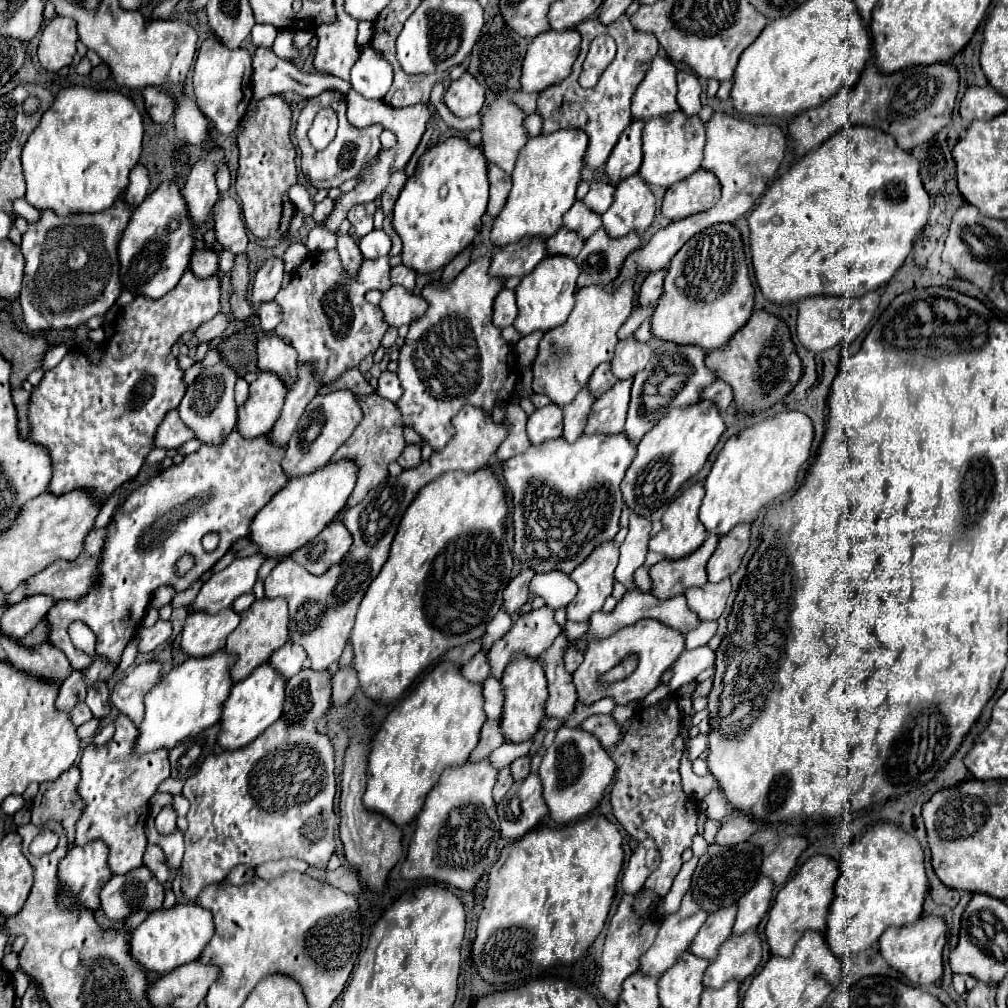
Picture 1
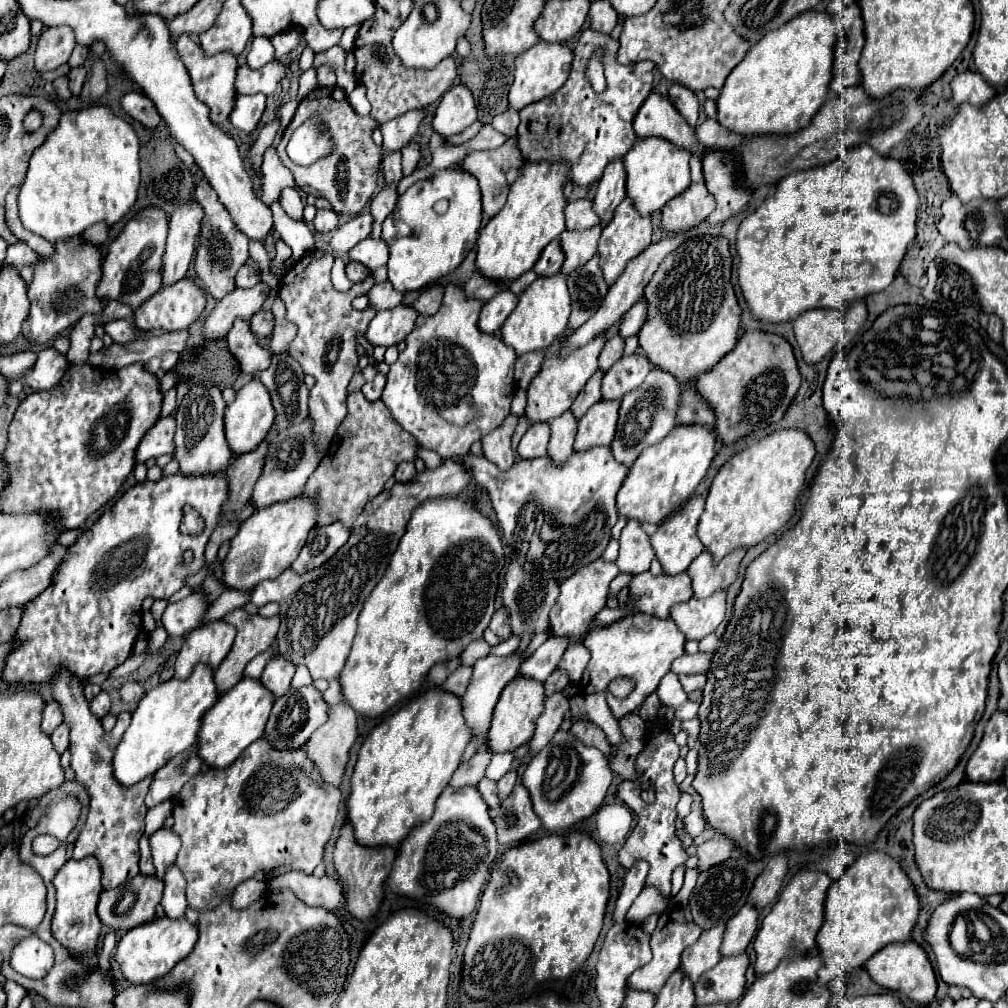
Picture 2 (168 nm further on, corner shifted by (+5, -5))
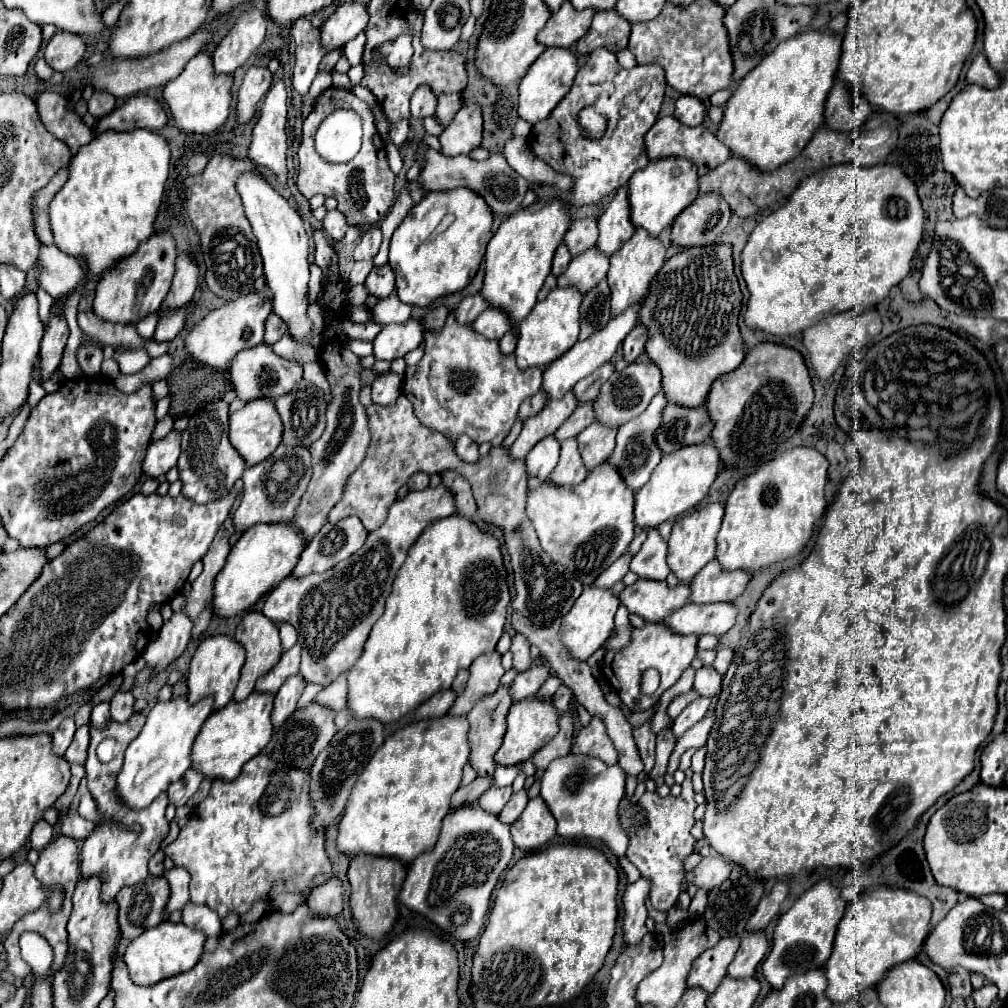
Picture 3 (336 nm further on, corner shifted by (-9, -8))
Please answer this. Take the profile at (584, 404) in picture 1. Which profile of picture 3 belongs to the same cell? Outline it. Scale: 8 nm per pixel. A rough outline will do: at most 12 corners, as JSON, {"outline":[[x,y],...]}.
{"outline":[[576,438],[562,442],[560,462],[546,482],[576,486],[588,476]]}

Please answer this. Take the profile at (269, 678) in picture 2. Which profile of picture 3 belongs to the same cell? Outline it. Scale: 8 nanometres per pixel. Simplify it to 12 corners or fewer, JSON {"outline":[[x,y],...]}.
{"outline":[[290,676],[274,696],[272,724],[278,730],[296,710],[304,678]]}

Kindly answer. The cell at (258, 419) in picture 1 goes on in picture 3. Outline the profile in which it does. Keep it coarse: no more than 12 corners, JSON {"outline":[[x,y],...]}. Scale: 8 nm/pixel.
{"outline":[[256,400],[230,414],[230,444],[246,466],[280,444],[274,402]]}

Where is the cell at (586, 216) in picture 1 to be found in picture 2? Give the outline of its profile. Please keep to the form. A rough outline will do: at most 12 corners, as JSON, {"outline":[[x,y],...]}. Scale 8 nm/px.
{"outline":[[602,227],[560,235],[568,275],[596,253]]}

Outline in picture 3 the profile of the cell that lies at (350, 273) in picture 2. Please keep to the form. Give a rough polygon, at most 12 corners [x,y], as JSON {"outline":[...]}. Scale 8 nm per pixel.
{"outline":[[390,266],[372,268],[364,288],[376,298],[394,292]]}

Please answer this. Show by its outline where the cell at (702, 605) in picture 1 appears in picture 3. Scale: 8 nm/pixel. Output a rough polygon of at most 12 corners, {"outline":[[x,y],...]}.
{"outline":[[684,604],[662,624],[676,634],[726,634],[734,604]]}

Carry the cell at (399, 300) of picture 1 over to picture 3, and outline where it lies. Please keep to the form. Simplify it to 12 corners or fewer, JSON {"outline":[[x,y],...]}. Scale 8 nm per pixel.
{"outline":[[422,322],[382,326],[376,360],[396,360],[424,340]]}

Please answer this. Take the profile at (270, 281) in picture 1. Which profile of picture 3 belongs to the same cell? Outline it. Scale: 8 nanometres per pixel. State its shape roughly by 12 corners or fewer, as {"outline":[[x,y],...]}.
{"outline":[[258,292],[208,312],[184,348],[198,364],[228,370],[258,346],[272,304]]}

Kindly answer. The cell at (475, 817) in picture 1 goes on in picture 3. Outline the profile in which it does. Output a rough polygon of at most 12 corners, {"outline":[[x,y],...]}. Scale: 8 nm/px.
{"outline":[[478,802],[444,818],[398,900],[462,942],[512,860]]}

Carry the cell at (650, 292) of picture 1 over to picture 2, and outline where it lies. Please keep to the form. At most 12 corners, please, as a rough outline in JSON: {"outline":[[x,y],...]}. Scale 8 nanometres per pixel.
{"outline":[[644,297],[632,305],[620,325],[624,339],[636,335],[646,323],[648,303]]}

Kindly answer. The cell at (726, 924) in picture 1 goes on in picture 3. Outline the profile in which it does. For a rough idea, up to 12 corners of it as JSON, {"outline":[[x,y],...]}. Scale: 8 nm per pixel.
{"outline":[[722,938],[692,964],[688,988],[712,994],[740,948]]}

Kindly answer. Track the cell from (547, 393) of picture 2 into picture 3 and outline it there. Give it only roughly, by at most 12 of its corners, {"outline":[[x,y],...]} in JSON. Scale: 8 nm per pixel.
{"outline":[[572,392],[524,422],[510,458],[524,456],[552,436],[574,412]]}

